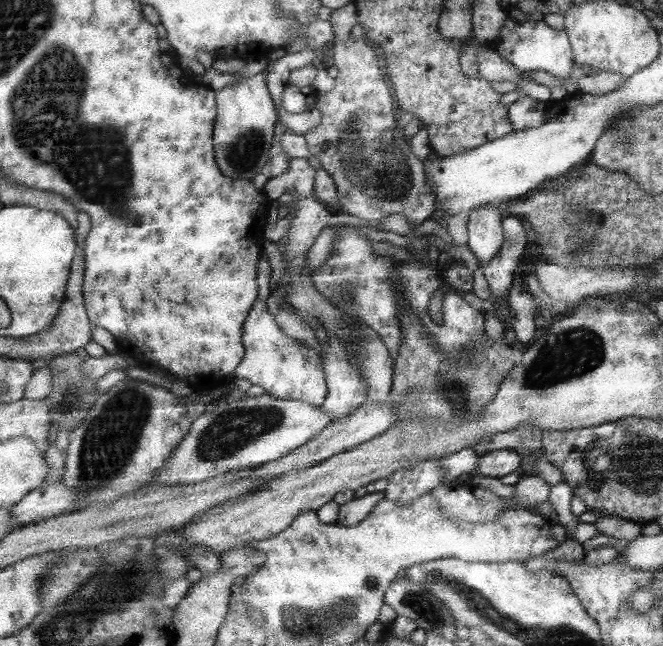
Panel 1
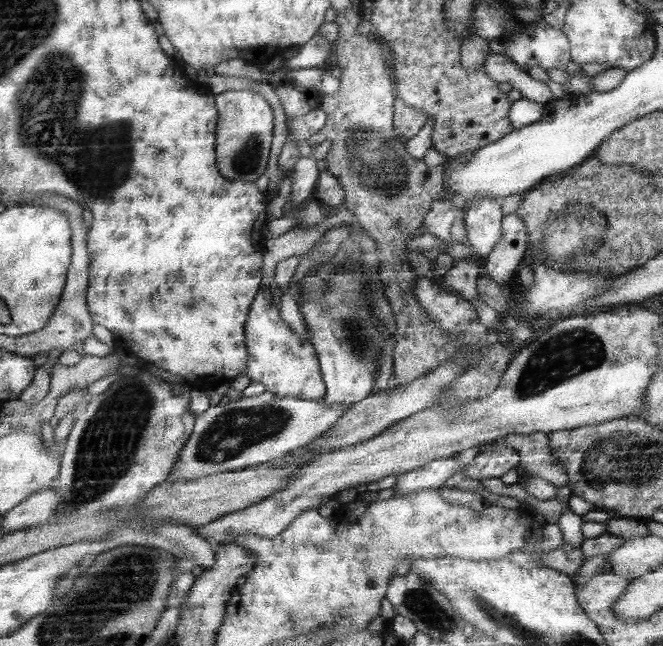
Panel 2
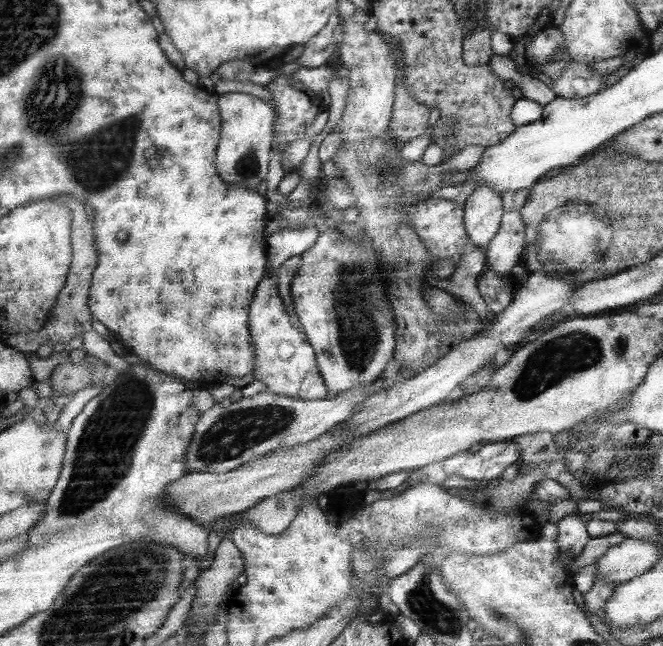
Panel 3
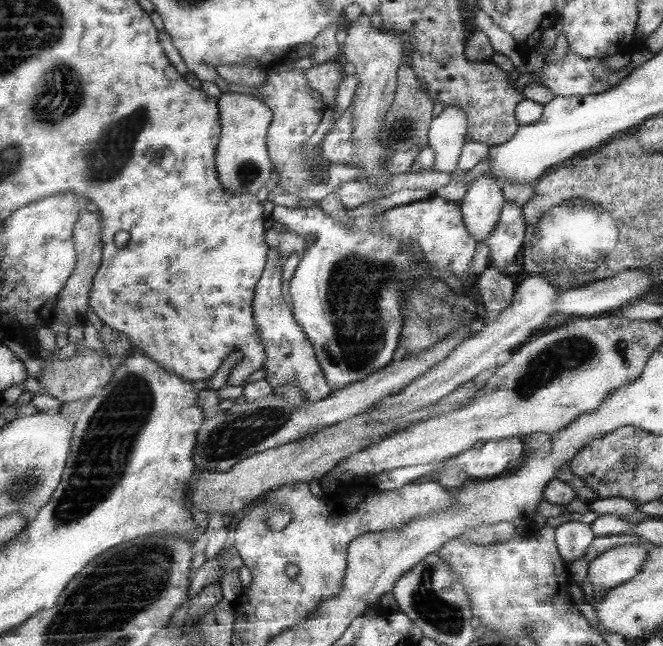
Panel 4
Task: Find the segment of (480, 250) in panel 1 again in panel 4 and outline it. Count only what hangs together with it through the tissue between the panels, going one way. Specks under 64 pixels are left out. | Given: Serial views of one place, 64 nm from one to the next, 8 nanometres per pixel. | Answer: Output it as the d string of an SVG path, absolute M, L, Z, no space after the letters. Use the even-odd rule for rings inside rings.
M485 174L475 180L473 186L469 186L467 196L461 200L461 208L465 214L465 224L469 226L469 232L477 238L477 242L489 242L493 232L501 224L505 206L507 198L495 176Z

